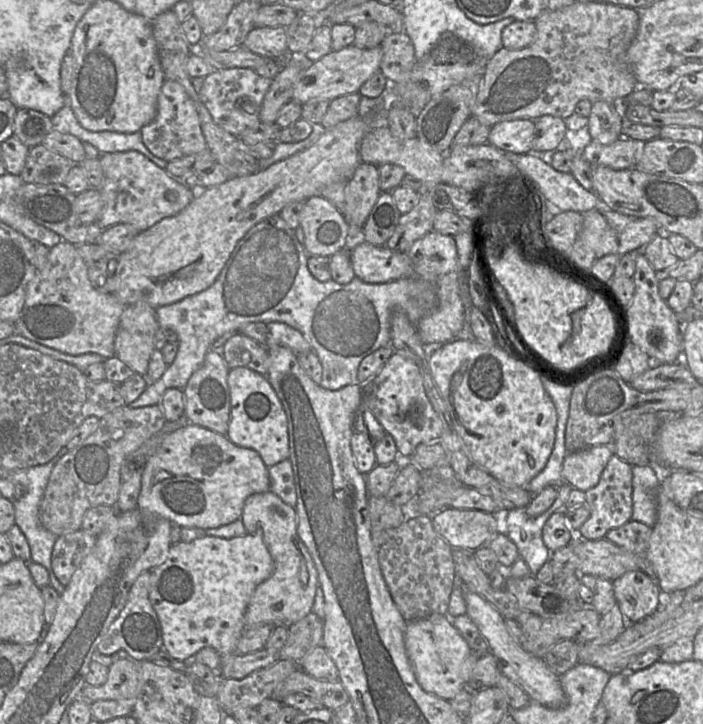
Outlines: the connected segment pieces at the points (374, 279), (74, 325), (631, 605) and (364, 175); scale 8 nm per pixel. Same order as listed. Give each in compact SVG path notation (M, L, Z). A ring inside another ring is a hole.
M364 242L350 251L350 260L355 276L367 283L388 283L414 277L410 257L385 246Z
M60 241L50 248L44 267L28 284L24 306L15 324L15 334L69 355L98 354L104 359L115 355L115 337L125 305L114 293L100 292L91 284L87 266L76 246Z
M642 570L628 571L612 582L615 599L627 623L645 619L662 605L657 582Z
M360 162L344 193L346 207L343 216L348 225L363 228L381 193L379 167Z

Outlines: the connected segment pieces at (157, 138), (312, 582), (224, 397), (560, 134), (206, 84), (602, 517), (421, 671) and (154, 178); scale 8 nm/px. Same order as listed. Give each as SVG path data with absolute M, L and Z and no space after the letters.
M166 79L158 96L157 115L140 130L142 141L156 157L167 162L201 152L207 143L201 129L195 102L182 85Z
M271 491L256 493L245 500L240 520L248 534L262 537L274 561L273 573L251 596L245 613L245 628L258 624L288 627L312 612L318 587L314 561L297 533L295 508Z
M214 348L206 354L202 366L196 370L182 389L185 399L184 416L194 425L208 428L221 435L226 435L230 421L230 391L228 374L230 368L220 351Z
M544 115L534 120L532 149L541 153L552 153L567 138L564 119Z
M250 68L217 69L204 78L199 89L199 98L217 125L235 136L240 136L245 129L260 120L261 105L272 81Z
M612 455L596 486L585 492L586 505L590 515L587 521L576 532L577 536L587 540L604 539L606 534L632 520L632 465L616 455Z
M448 614L406 622L405 648L416 679L425 692L450 701L466 688L472 667L472 650L453 626Z
M140 152L100 153L99 159L103 179L98 189L103 207L97 223L103 230L119 223L130 224L139 232L146 230L160 220L179 213L195 196L196 190L182 184Z

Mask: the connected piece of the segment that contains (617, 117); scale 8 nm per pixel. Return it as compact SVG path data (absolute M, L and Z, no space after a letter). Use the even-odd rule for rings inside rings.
M605 101L592 103L591 113L586 126L592 141L609 145L622 137L622 106Z

